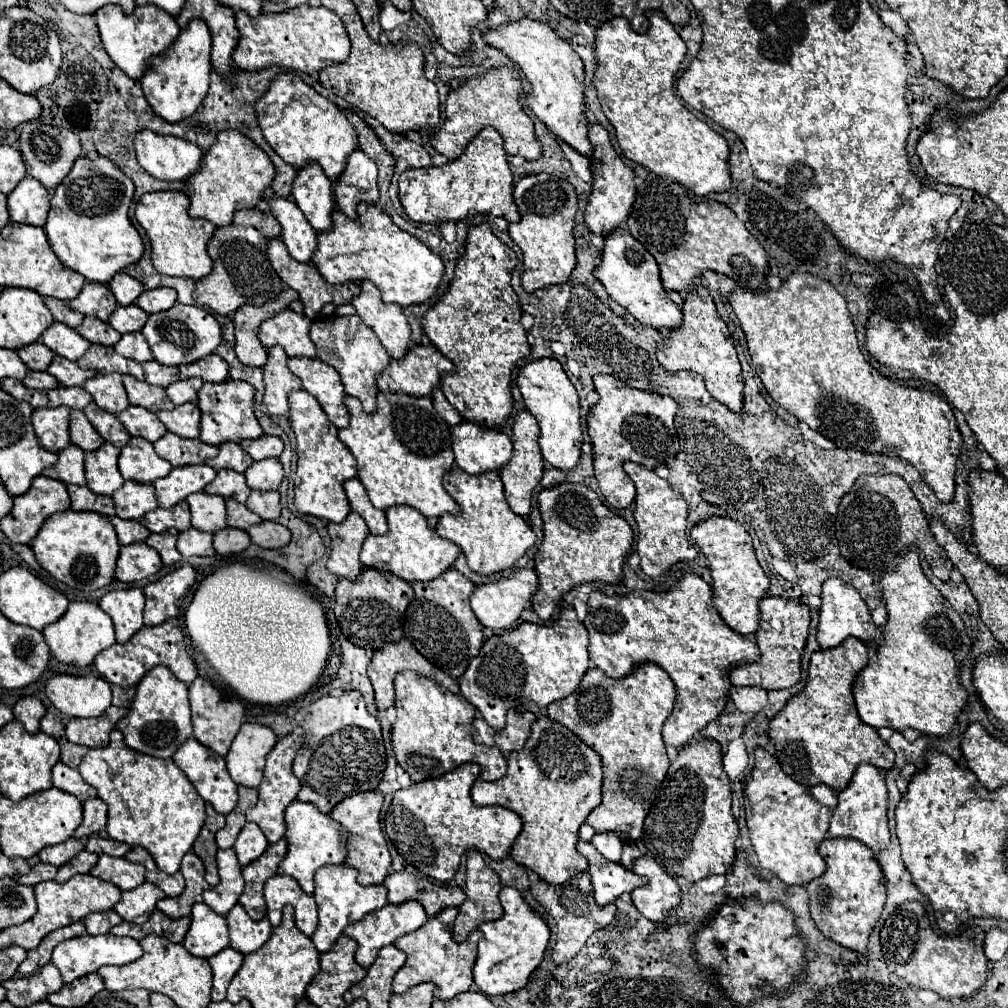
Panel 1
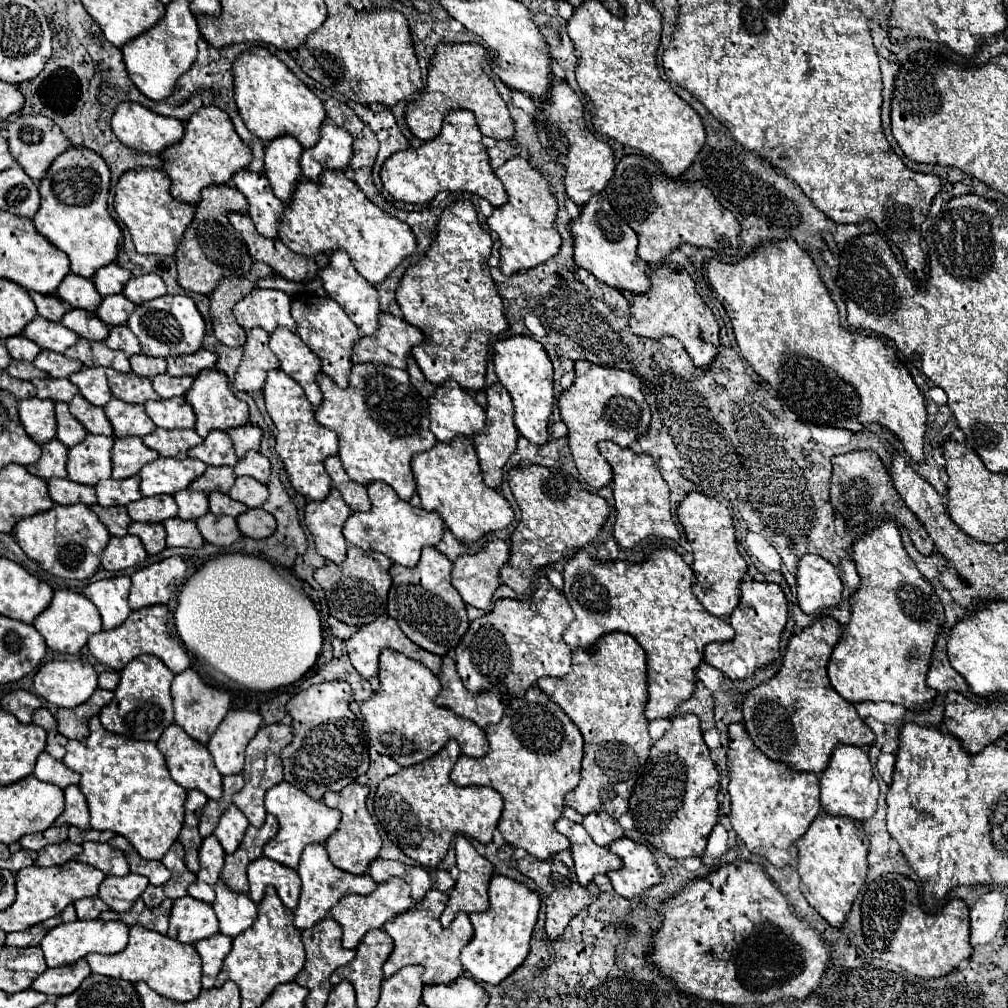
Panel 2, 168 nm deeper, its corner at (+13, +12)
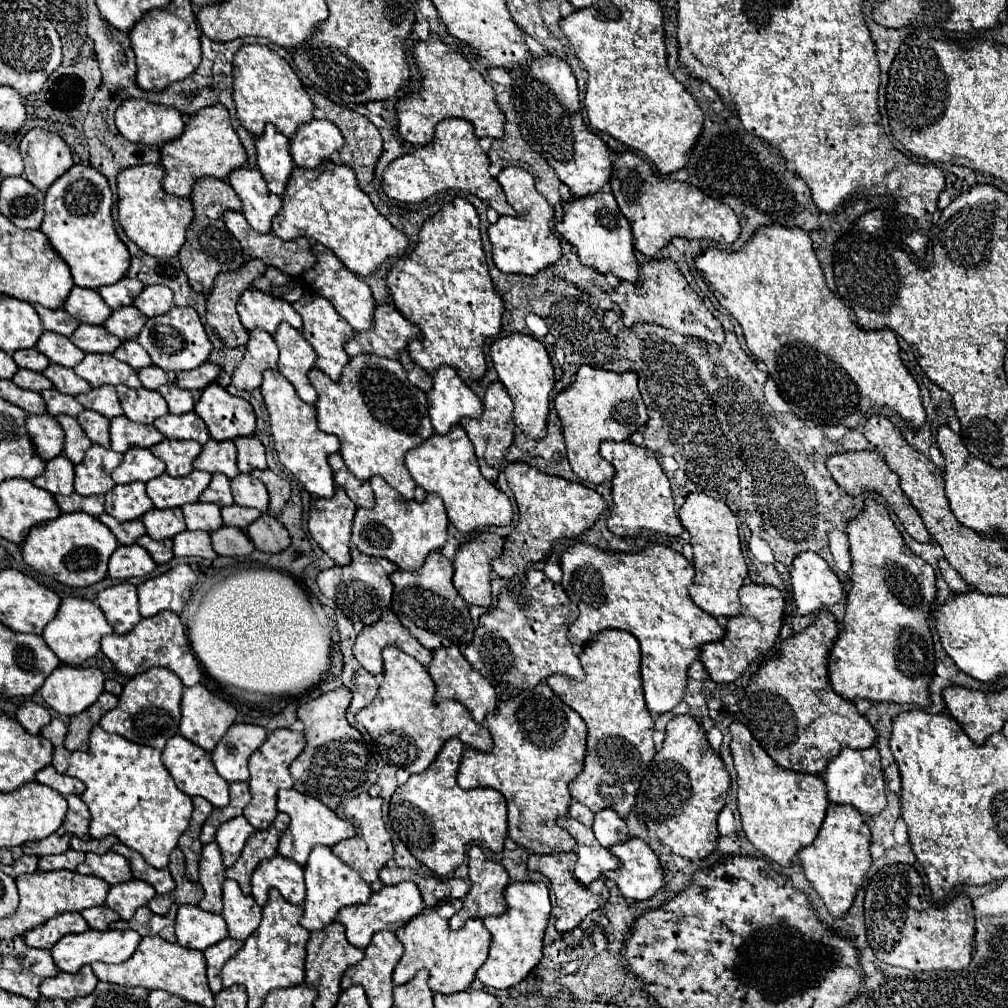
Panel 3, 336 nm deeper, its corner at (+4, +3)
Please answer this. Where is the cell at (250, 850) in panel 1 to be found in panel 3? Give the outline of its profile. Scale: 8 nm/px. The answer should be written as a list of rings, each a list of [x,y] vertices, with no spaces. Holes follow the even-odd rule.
[[[234,817],[232,821],[226,821],[218,833],[216,833],[216,843],[222,849],[224,865],[232,867],[236,859],[240,857],[248,837],[254,833],[254,827],[244,819],[244,817]]]

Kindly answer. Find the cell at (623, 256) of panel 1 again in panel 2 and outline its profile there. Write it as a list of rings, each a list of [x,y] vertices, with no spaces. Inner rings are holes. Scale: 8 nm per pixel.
[[[601,194],[593,196],[581,208],[579,218],[569,222],[569,230],[575,240],[573,260],[577,266],[589,270],[595,278],[609,284],[611,288],[625,290],[629,294],[643,294],[649,290],[649,278],[637,262],[637,234],[623,218],[617,216],[617,212]]]

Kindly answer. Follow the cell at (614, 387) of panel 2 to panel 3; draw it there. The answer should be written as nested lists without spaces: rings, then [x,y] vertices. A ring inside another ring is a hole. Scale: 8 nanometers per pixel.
[[[582,365],[576,373],[576,381],[556,397],[554,405],[562,423],[572,471],[590,485],[602,485],[614,475],[612,465],[600,455],[600,445],[604,441],[628,441],[632,433],[642,431],[648,423],[648,411],[638,391],[636,373],[612,373]]]

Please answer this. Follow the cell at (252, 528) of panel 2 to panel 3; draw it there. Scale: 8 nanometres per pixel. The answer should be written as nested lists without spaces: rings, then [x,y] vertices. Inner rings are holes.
[[[268,515],[258,517],[246,529],[246,533],[252,539],[252,543],[256,545],[256,549],[266,551],[266,553],[278,553],[290,545],[290,535],[284,529],[284,525],[278,523],[278,519],[268,517]]]

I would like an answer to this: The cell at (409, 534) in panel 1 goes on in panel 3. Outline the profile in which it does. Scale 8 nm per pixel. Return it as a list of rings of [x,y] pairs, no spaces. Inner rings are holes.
[[[372,477],[376,505],[374,509],[358,509],[352,527],[352,543],[366,555],[380,555],[396,563],[404,571],[416,571],[424,565],[428,553],[438,551],[446,543],[448,517],[444,503],[436,495],[428,495],[424,503],[406,501],[382,477]]]

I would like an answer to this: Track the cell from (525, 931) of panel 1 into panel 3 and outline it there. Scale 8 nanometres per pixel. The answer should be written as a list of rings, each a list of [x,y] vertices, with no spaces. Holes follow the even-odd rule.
[[[510,883],[504,891],[504,899],[506,899],[506,913],[498,915],[498,917],[486,917],[484,925],[492,935],[492,945],[490,945],[490,953],[488,959],[484,961],[484,965],[476,971],[476,977],[492,989],[508,989],[512,985],[518,985],[542,959],[542,937],[544,937],[544,929],[548,925],[550,919],[550,893],[548,887],[544,883]]]

